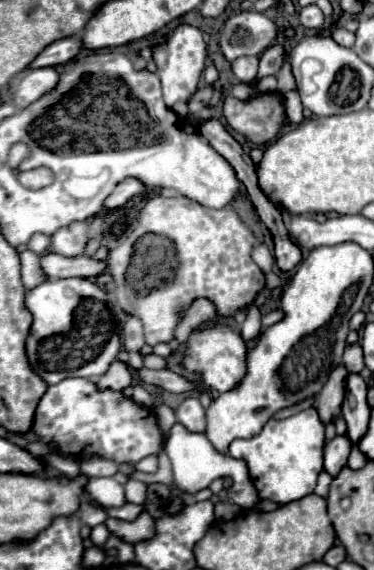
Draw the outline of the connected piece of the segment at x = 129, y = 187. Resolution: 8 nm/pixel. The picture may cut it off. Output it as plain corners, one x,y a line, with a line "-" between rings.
125,178
123,182
117,184
113,194
109,194
109,198
105,200
105,208
109,208
109,210
121,208
121,206
125,206
127,200
131,200
133,196
137,196
141,192
143,192
143,184
137,178

